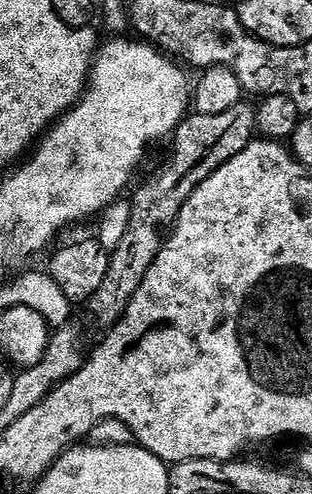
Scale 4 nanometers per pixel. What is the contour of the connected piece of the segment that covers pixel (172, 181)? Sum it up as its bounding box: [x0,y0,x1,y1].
[85,101,256,329]

